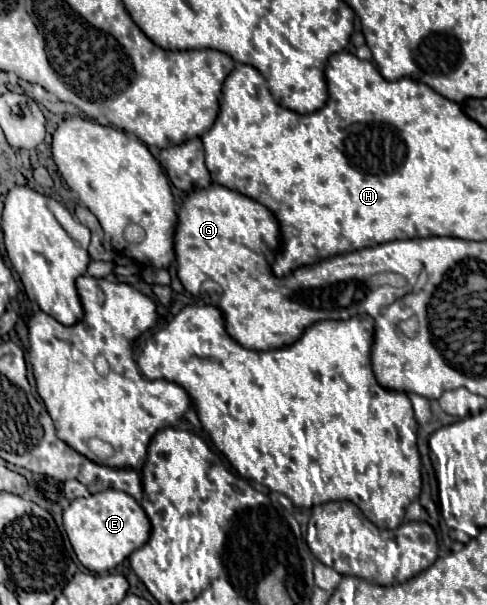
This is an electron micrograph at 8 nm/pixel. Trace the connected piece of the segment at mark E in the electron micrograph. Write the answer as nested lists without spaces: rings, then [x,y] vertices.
[[[103,490],[103,492],[97,492],[97,494],[91,494],[87,498],[77,498],[71,502],[71,506],[63,512],[63,526],[65,526],[65,532],[69,536],[69,542],[79,558],[79,562],[91,570],[91,572],[107,572],[115,566],[119,566],[133,550],[141,548],[147,540],[149,540],[149,534],[151,534],[151,522],[145,514],[145,510],[137,504],[137,500],[121,490]]]

